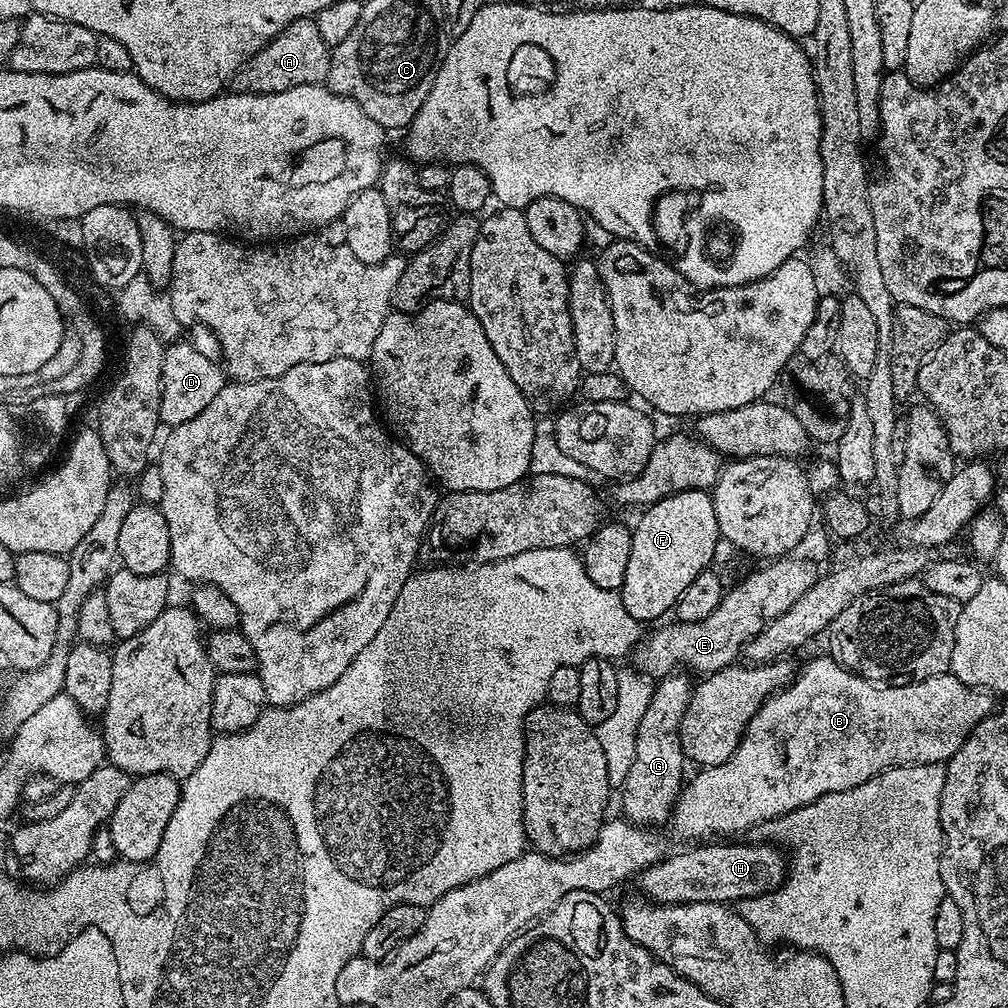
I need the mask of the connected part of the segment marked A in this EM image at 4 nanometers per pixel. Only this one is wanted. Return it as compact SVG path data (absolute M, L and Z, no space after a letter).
M315 19L296 20L286 30L282 30L272 41L254 58L250 58L232 77L230 84L235 91L253 92L255 96L262 94L278 94L282 90L290 90L294 86L306 86L307 84L324 84L330 70L331 51L326 42L322 42L322 34L318 34L318 26Z

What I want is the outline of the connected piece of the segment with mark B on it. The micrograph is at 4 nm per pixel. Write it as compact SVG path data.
M821 654L817 660L809 662L805 668L801 667L796 675L792 677L792 683L786 688L781 688L768 701L758 709L754 718L746 726L744 736L738 742L734 754L726 763L719 764L713 768L701 767L696 777L689 779L680 790L680 796L676 800L676 807L672 813L670 828L688 842L700 842L705 838L732 838L735 832L744 832L755 829L756 825L766 820L773 820L779 816L785 816L787 812L798 810L818 798L822 798L831 792L850 790L854 786L862 786L870 778L874 778L880 772L888 768L901 768L903 764L944 764L962 746L962 742L994 710L993 693L979 688L966 686L959 678L951 674L942 676L931 676L925 680L919 680L913 684L893 684L891 682L873 682L864 680L854 672L843 668L837 660L827 654Z

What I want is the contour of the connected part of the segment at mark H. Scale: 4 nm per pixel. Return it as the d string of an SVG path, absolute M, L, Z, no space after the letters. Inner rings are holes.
M700 842L689 847L689 852L665 855L660 863L639 873L641 890L649 901L657 904L728 904L773 892L783 884L786 856L781 849L767 842L732 843L736 842Z

